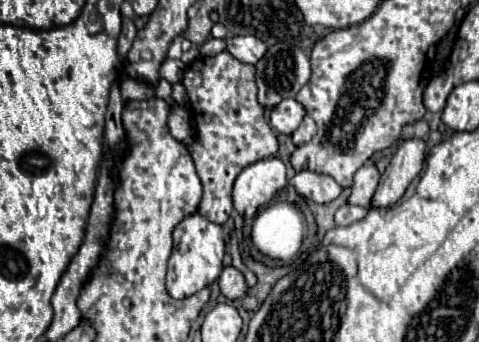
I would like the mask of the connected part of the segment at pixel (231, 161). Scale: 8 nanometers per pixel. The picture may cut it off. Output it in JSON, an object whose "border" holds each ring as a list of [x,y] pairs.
{"border":[[[227,51],[193,61],[183,77],[189,97],[189,109],[195,121],[197,137],[187,151],[203,183],[203,201],[199,213],[213,223],[223,225],[231,215],[231,189],[235,177],[251,163],[273,157],[279,149],[277,133],[271,129],[257,101],[255,67],[239,63]]]}

